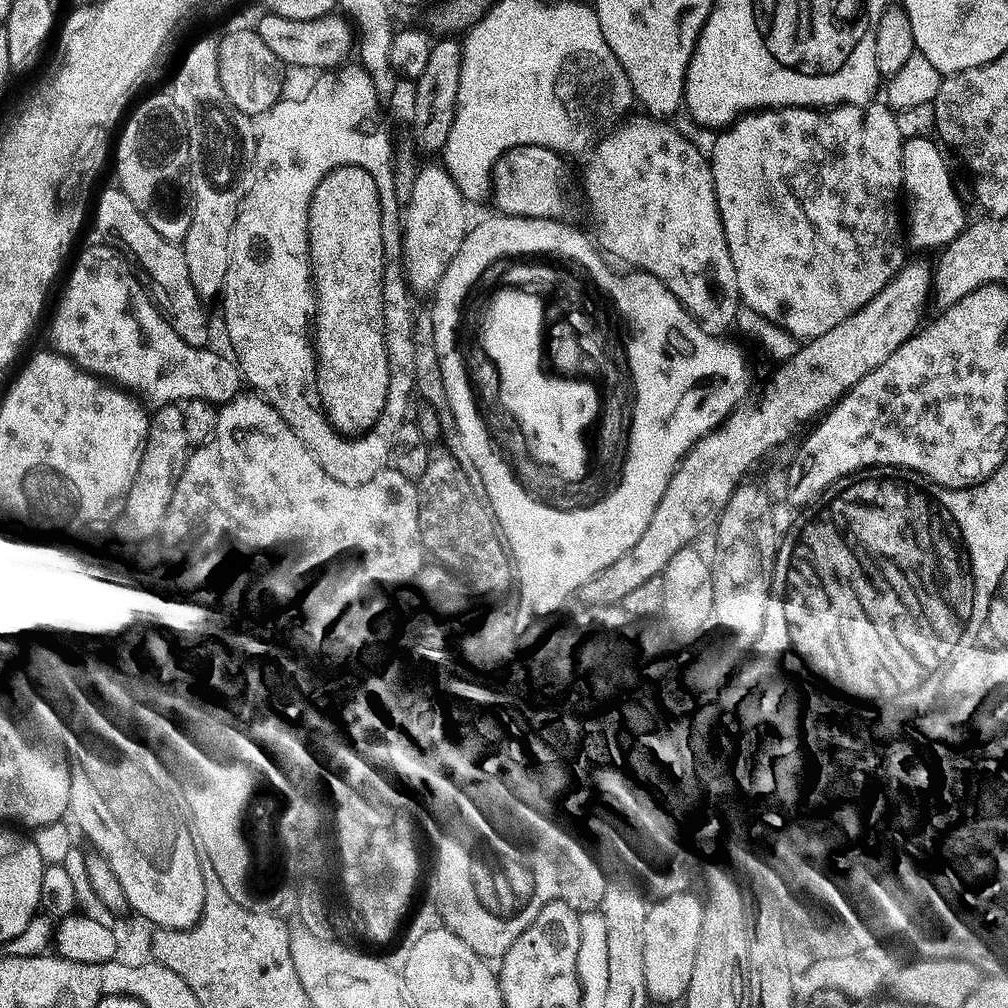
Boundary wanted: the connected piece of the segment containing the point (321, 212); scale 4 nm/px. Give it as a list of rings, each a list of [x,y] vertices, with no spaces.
[[[335,168],[318,186],[310,202],[309,250],[316,286],[316,385],[328,421],[341,436],[367,436],[386,410],[390,394],[390,358],[387,354],[383,312],[384,231],[378,182],[364,169]]]

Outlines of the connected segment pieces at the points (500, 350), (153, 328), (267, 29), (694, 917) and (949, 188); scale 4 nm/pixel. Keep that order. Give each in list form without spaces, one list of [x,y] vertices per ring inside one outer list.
[[[524,295],[500,296],[490,311],[485,341],[488,352],[500,364],[504,374],[504,400],[510,405],[514,418],[523,420],[523,429],[532,437],[540,459],[568,472],[568,476],[572,476],[572,472],[584,476],[584,428],[592,424],[592,417],[596,415],[596,394],[590,386],[571,384],[569,380],[555,379],[545,372],[546,318],[541,313],[540,304]]]
[[[99,247],[81,254],[80,261],[68,280],[68,289],[65,290],[64,297],[60,300],[60,309],[56,312],[55,351],[61,356],[71,358],[93,376],[135,394],[145,405],[156,410],[183,406],[189,400],[201,400],[217,406],[237,400],[246,381],[235,359],[228,357],[227,360],[226,357],[212,352],[213,350],[191,348],[186,342],[182,342],[182,338],[178,338],[168,319],[148,295],[148,289],[140,285],[135,268],[115,248]]]
[[[269,13],[258,29],[259,37],[276,54],[285,67],[310,68],[317,72],[333,71],[341,67],[356,46],[353,25],[341,15],[323,16],[318,20],[292,20]]]
[[[677,894],[657,899],[648,910],[643,933],[644,943],[641,946],[642,966],[647,995],[651,999],[653,996],[660,1004],[683,1001],[688,994],[704,921],[704,900],[692,895]]]
[[[914,138],[904,145],[904,191],[906,240],[920,252],[943,250],[952,244],[970,223],[964,204],[956,193],[945,149],[935,139]]]

